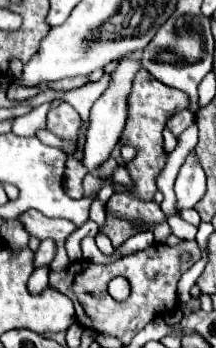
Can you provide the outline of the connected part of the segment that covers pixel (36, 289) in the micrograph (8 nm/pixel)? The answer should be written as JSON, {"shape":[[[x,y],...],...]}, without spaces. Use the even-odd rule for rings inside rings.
{"shape":[[[37,268],[29,280],[29,292],[41,294],[47,288],[47,276],[49,276],[49,268]]]}

